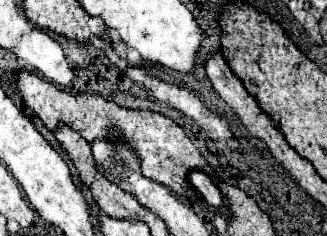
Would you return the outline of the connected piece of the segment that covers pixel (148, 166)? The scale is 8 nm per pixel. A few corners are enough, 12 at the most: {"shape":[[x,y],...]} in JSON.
{"shape":[[19,72],[25,104],[55,132],[123,138],[143,176],[187,198],[213,168],[171,118]]}

